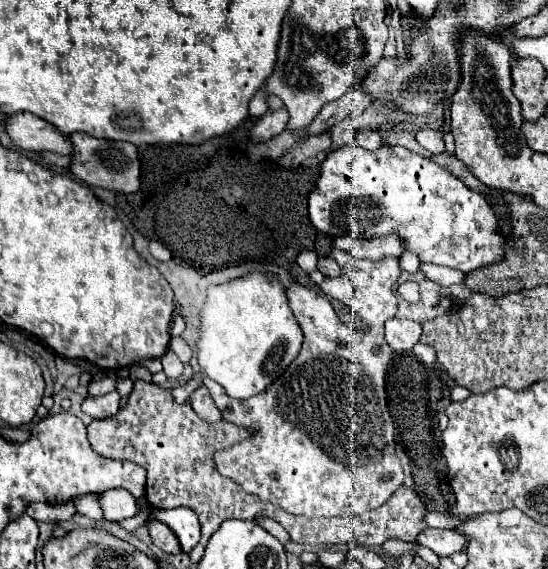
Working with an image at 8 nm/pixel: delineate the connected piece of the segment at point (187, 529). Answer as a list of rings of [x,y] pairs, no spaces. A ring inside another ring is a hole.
[[[154,508],[152,516],[172,528],[172,532],[178,536],[182,552],[190,552],[198,540],[200,540],[200,524],[198,514],[190,508],[172,508],[172,510],[160,510]]]

